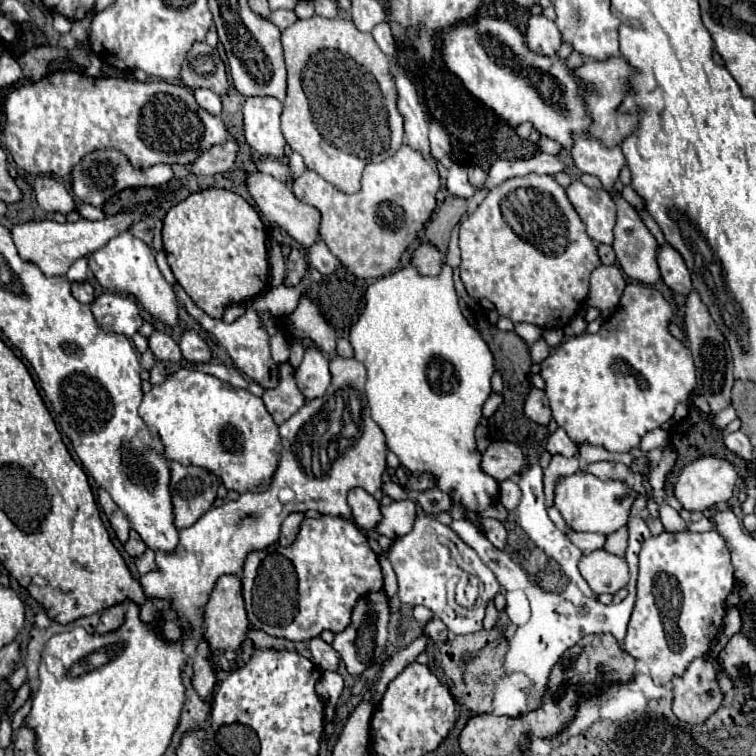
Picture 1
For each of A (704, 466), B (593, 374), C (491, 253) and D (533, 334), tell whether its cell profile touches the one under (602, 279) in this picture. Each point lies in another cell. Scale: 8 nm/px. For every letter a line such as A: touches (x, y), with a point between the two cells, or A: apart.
A: apart
B: touches (621, 295)
C: touches (589, 282)
D: apart

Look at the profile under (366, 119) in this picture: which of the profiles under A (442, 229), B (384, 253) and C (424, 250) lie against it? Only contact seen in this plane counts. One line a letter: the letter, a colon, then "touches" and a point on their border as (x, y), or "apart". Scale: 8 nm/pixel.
A: apart
B: touches (361, 173)
C: apart

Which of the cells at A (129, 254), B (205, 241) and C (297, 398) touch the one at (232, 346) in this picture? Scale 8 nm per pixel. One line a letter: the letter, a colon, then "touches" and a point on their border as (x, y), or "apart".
A: touches (175, 294)
B: touches (196, 304)
C: touches (277, 379)

